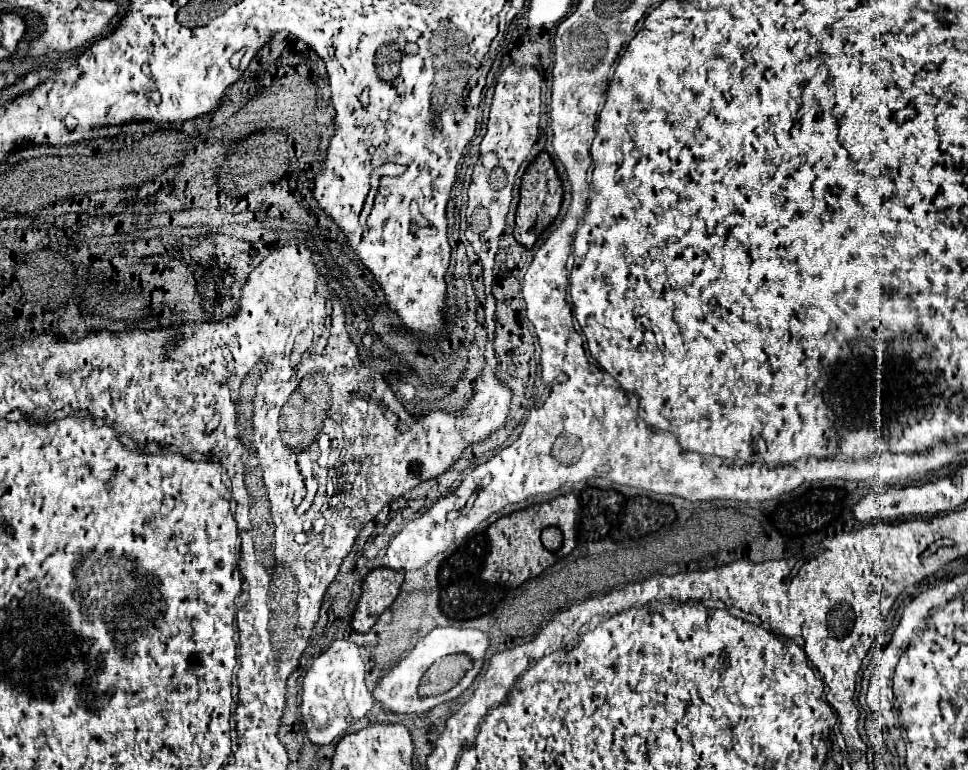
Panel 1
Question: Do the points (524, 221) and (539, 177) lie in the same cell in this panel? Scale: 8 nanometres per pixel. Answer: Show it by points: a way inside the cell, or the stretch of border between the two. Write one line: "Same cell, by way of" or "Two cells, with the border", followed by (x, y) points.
Same cell, by way of (533, 199)

